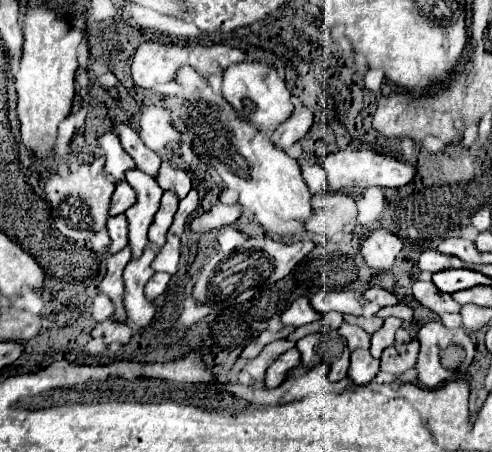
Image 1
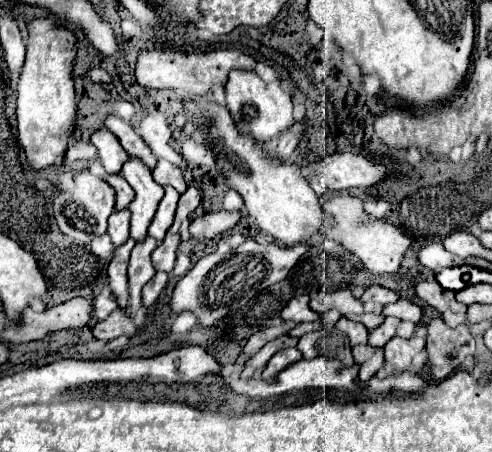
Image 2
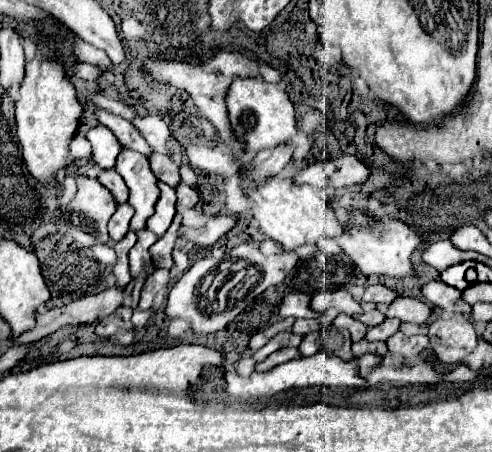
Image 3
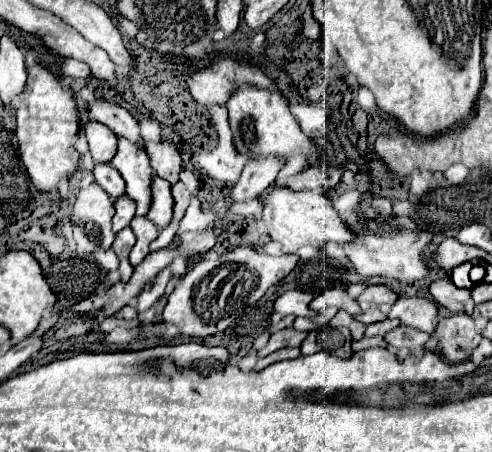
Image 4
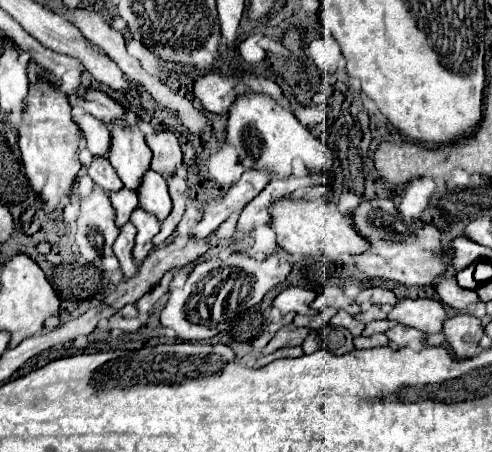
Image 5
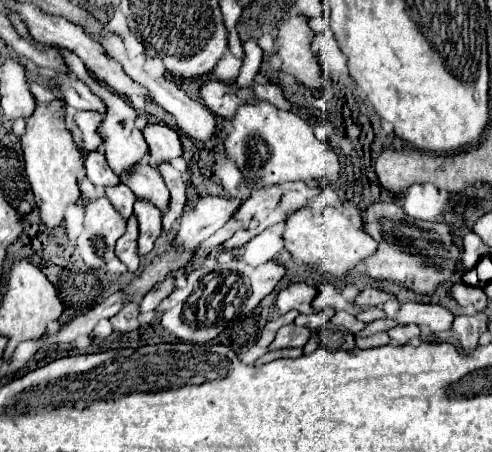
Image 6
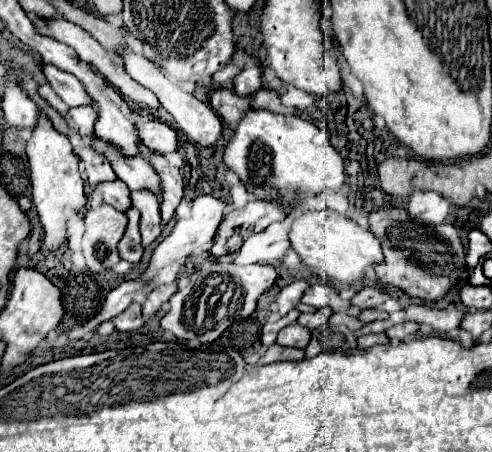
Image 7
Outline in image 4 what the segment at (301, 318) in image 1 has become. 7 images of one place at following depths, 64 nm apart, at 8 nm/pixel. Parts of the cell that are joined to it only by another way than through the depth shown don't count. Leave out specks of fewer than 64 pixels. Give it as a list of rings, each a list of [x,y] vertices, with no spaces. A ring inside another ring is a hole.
[[[288,290],[274,302],[274,310],[278,314],[282,314],[282,316],[288,316],[288,314],[294,314],[294,316],[316,316],[316,312],[310,310],[312,298],[314,296],[310,292]]]

